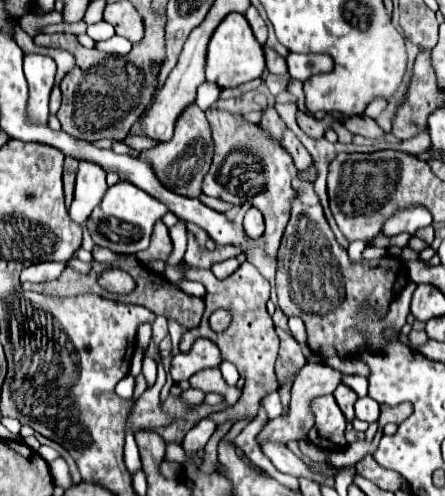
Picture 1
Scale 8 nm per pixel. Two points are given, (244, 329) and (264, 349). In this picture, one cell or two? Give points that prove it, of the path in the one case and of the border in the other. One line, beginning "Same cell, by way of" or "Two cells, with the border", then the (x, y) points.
Same cell, by way of (251, 341)

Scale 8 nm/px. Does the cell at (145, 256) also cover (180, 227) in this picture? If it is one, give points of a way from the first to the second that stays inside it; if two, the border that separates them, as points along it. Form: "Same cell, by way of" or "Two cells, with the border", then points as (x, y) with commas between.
Two cells, with the border (166, 262), (170, 258), (170, 255), (173, 251), (173, 243), (170, 238), (169, 228)

